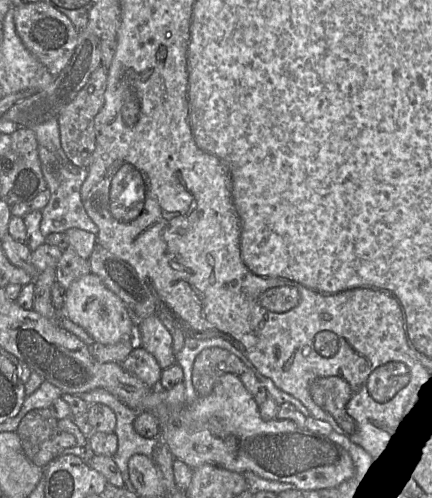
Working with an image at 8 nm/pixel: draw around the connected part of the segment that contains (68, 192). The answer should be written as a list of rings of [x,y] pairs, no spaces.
[[[52,118],[43,124],[30,127],[38,142],[38,156],[42,173],[50,191],[47,205],[41,210],[42,219],[40,231],[44,237],[51,233],[64,233],[71,228],[79,228],[97,235],[98,227],[86,213],[81,201],[80,190],[88,175],[87,168],[75,166],[64,153],[57,118]]]

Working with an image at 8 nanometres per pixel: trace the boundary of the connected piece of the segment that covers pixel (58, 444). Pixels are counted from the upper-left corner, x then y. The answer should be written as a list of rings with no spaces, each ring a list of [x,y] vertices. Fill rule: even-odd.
[[[48,408],[30,410],[20,421],[16,433],[26,457],[45,468],[61,451],[77,445],[74,436],[61,430]]]

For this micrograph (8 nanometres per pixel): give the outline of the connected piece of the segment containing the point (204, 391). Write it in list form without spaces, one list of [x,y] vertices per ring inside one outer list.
[[[211,347],[201,351],[193,364],[192,381],[200,397],[209,395],[217,380],[225,374],[237,375],[258,406],[268,398],[268,391],[256,375],[233,353]]]

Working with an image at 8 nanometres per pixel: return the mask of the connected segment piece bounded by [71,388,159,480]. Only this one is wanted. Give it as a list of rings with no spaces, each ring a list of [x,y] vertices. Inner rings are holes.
[[[96,388],[83,394],[71,394],[81,397],[86,403],[101,403],[108,406],[115,414],[116,426],[114,434],[118,440],[118,448],[112,457],[117,465],[122,479],[128,474],[128,461],[135,454],[152,456],[159,438],[145,438],[140,436],[133,427],[138,412],[131,409],[105,389]]]

